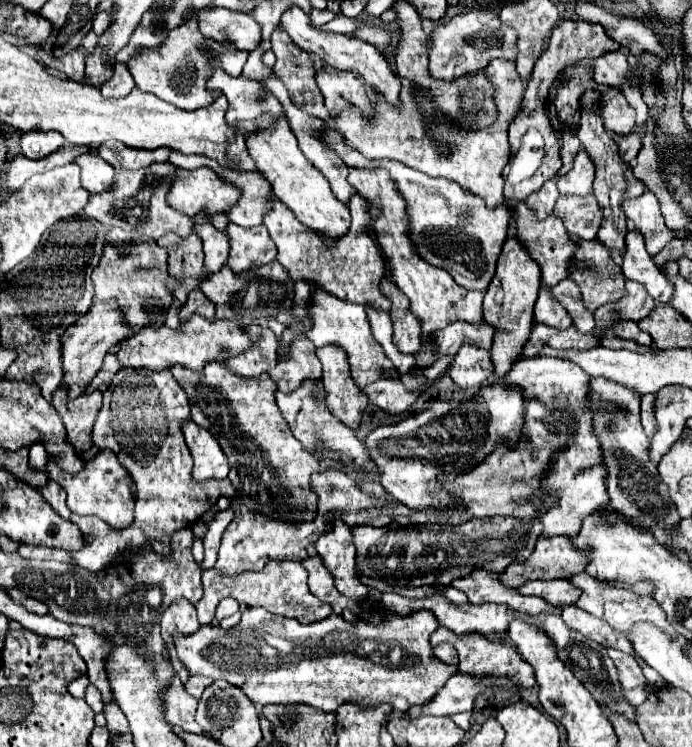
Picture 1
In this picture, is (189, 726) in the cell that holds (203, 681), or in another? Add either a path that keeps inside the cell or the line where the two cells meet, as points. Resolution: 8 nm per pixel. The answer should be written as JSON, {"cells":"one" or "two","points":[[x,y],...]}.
{"cells":"two","points":[[185,685],[186,692],[189,692],[190,696],[193,696],[198,701]]}

